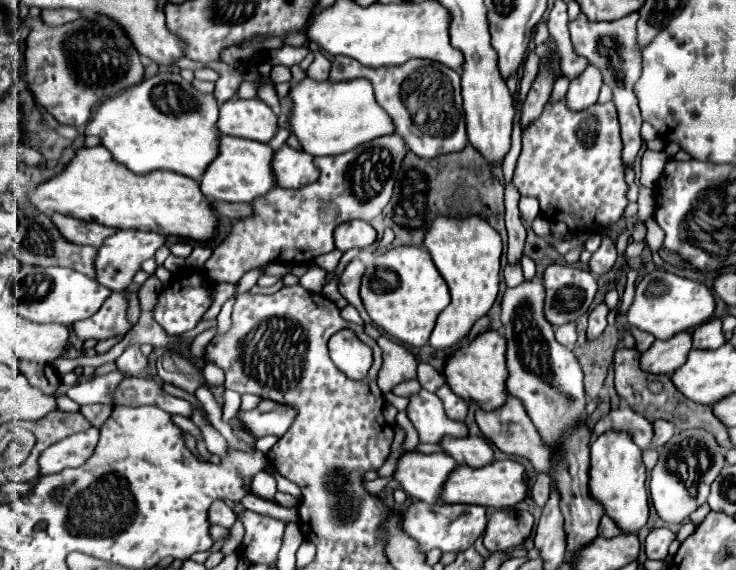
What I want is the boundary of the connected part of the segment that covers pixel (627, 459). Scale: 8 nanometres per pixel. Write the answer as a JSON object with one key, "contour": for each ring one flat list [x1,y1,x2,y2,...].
{"contour":[[606,431,592,441,592,467,590,467,590,491,604,503,606,515,612,517,622,531,638,533,648,521,648,493,646,493,646,469,642,463,642,449,632,441,628,431]]}

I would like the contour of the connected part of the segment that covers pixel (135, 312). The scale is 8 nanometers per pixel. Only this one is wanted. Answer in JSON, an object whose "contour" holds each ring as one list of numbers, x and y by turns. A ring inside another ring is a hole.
{"contour":[[120,291,128,297,128,315,130,315,130,327,134,327,138,323,138,317,140,317,140,301,138,301,138,295,136,293,130,293,130,291]]}

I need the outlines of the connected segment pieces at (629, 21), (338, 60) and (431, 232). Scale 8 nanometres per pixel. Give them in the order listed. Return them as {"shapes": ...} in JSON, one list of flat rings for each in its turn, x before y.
{"shapes":[[[638,11,630,13,622,19,616,21,604,21,604,23,596,23,586,19,584,15,578,15,578,19,570,21,570,37,572,37,572,47,578,55,586,57,594,67,600,69,602,73,602,81,604,85,608,85,614,93,614,105,618,109,618,117,620,117,620,127,622,127,622,141,624,141,624,151,622,151,622,161,626,165,630,165,634,161,634,157,638,155,640,147,642,147,642,137,640,137,640,125,642,125,642,115,636,103,636,95,634,95,634,85,636,79,640,77,640,47,638,47,638,39,636,39,636,21,640,19]],[[334,57,330,69,330,81,350,81,364,77,372,83,376,101,392,117,396,133,406,141,408,149,424,159,448,151,460,151,466,147,466,121,460,95,460,73,454,69,430,61,430,59,410,59,402,65,370,69,350,57]],[[440,215,428,225,424,245,430,251,434,265,446,279,452,295,450,305,436,319,430,335,430,345,434,349,450,349,468,335,472,325,488,313,498,297,502,237,480,215,470,215,464,219]]]}

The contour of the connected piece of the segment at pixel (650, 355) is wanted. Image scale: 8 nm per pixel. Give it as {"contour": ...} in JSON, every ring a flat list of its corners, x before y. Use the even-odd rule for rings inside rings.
{"contour":[[680,331,680,335,672,335,670,339,656,339,648,351,644,351,644,371,652,373,674,373,692,351,692,335,690,331]]}

